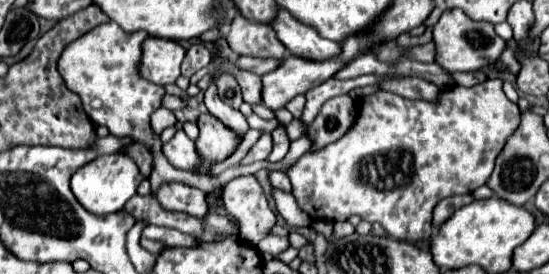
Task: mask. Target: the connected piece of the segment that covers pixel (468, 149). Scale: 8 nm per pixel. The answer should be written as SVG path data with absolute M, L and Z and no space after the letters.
M489 78L473 88L451 86L441 94L437 104L407 100L393 92L381 90L361 98L357 108L359 118L341 140L321 150L305 152L287 168L293 196L311 220L321 218L341 222L351 214L359 214L371 224L381 224L391 238L411 242L429 240L433 232L433 208L439 200L453 194L471 194L487 182L497 154L521 122L521 110L505 96L501 78Z

